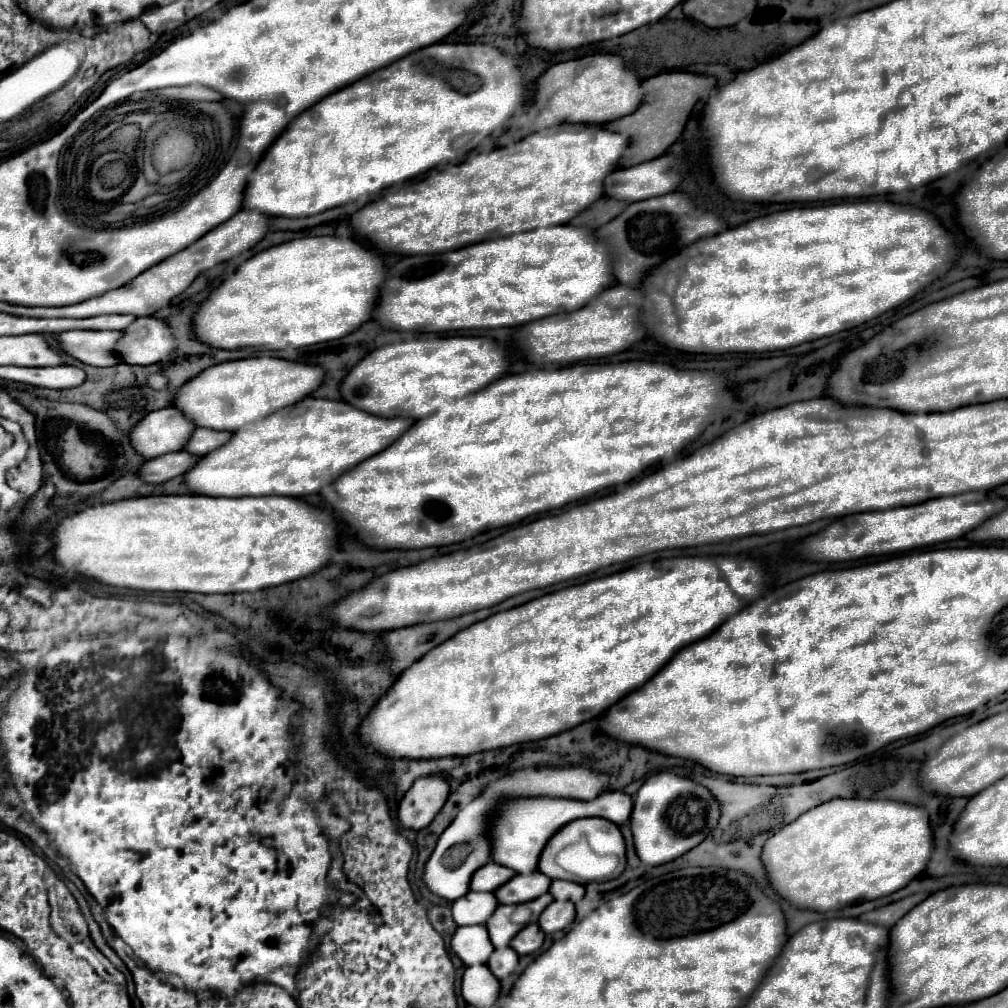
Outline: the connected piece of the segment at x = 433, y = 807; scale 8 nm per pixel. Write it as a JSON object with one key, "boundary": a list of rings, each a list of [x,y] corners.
{"boundary":[[[440,775],[418,777],[400,801],[398,819],[408,829],[424,829],[450,795],[450,785]]]}

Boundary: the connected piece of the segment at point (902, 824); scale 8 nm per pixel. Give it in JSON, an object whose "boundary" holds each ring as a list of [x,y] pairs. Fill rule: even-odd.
{"boundary":[[[830,799],[810,811],[806,811],[804,815],[800,815],[794,823],[790,823],[788,827],[780,829],[780,833],[772,835],[772,839],[768,839],[768,843],[764,845],[764,865],[768,871],[768,879],[772,883],[772,887],[786,897],[792,905],[802,907],[802,909],[816,909],[816,911],[832,911],[832,909],[840,909],[844,905],[852,905],[862,901],[872,901],[878,897],[886,897],[892,895],[894,891],[906,887],[912,879],[916,879],[928,865],[930,857],[934,851],[934,833],[932,833],[932,825],[930,825],[930,817],[928,811],[922,805],[912,805],[912,803],[902,803],[902,801],[890,801],[890,799]]]}

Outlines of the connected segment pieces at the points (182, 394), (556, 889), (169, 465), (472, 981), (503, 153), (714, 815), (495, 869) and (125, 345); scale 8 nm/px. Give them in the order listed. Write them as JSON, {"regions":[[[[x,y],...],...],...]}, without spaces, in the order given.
{"regions":[[[[248,357],[238,361],[218,363],[192,381],[188,381],[176,395],[176,407],[184,411],[196,427],[218,431],[238,431],[240,427],[272,415],[278,409],[290,407],[312,395],[324,383],[324,369],[320,365],[274,359]]],[[[554,881],[552,887],[550,887],[550,893],[556,895],[558,901],[572,901],[572,903],[578,903],[586,889],[584,885],[578,885],[578,883],[572,883],[572,881]]],[[[178,451],[178,453],[172,453],[172,455],[148,459],[140,467],[140,475],[148,483],[166,483],[166,481],[180,477],[186,471],[190,471],[198,461],[200,461],[198,455],[192,455],[188,451]]],[[[486,965],[468,967],[462,977],[462,997],[474,1007],[492,1007],[500,995],[500,981]]],[[[564,123],[542,129],[514,145],[480,153],[444,171],[430,171],[422,181],[412,181],[398,191],[376,199],[352,217],[354,229],[378,249],[398,255],[436,255],[462,249],[480,241],[532,231],[548,225],[564,225],[604,195],[604,181],[610,177],[624,151],[630,147],[626,133],[604,129],[598,123]]],[[[670,771],[656,773],[648,777],[638,789],[630,815],[636,853],[644,865],[656,867],[670,863],[688,853],[690,849],[698,847],[704,841],[706,833],[716,829],[718,819],[720,803],[712,795],[712,791],[708,791],[708,787]]],[[[488,863],[488,865],[480,867],[480,871],[476,871],[476,875],[472,875],[470,889],[472,891],[496,891],[498,887],[508,883],[514,875],[516,875],[514,869],[502,867],[498,863]]],[[[138,317],[124,339],[120,341],[118,351],[124,355],[124,361],[130,365],[152,365],[170,357],[174,349],[174,331],[164,319],[158,317]]]]}

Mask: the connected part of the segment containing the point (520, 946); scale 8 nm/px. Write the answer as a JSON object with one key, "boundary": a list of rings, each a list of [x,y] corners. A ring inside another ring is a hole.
{"boundary":[[[532,923],[532,925],[524,927],[520,931],[520,935],[516,935],[516,939],[512,939],[510,947],[518,955],[532,955],[532,953],[538,953],[542,949],[544,937],[546,937],[546,933],[540,931],[540,927],[536,923]]]}

